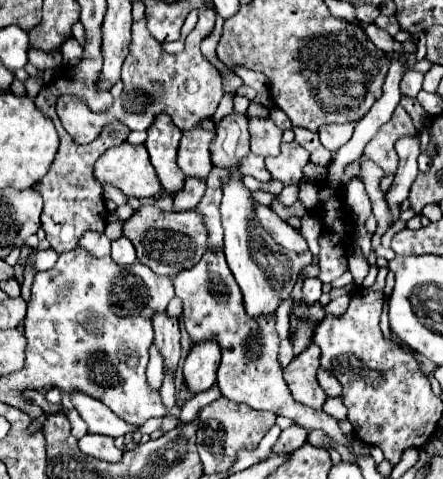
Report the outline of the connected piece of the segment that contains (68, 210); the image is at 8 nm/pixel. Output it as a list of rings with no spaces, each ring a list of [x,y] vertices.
[[[45,87],[39,97],[37,97],[37,107],[43,109],[43,113],[47,117],[53,119],[55,129],[59,133],[61,145],[59,151],[55,155],[55,161],[51,165],[51,169],[47,171],[47,175],[33,185],[33,189],[37,193],[41,193],[43,197],[43,213],[41,213],[41,225],[47,233],[47,241],[51,243],[51,247],[57,253],[65,253],[77,247],[77,241],[81,237],[83,231],[91,229],[91,231],[103,231],[105,229],[105,221],[107,221],[107,207],[103,201],[103,189],[101,183],[95,179],[95,161],[113,145],[119,145],[127,139],[129,129],[119,123],[117,119],[113,119],[107,127],[103,127],[103,133],[89,145],[77,145],[65,131],[65,127],[61,127],[59,117],[55,115],[55,99],[63,93],[67,93],[69,87]]]

